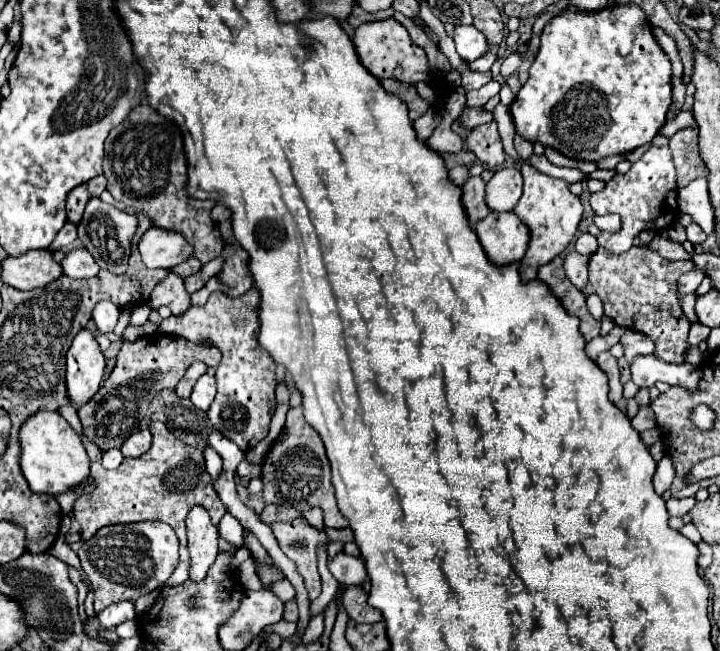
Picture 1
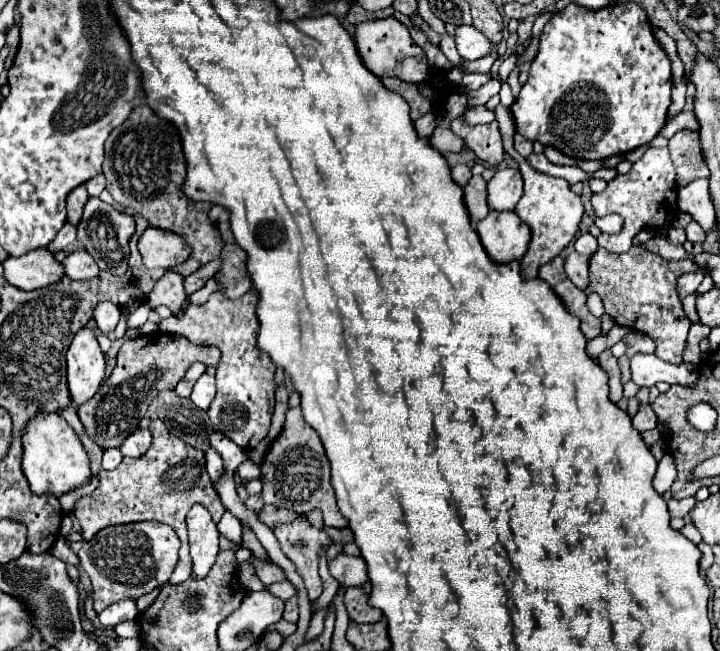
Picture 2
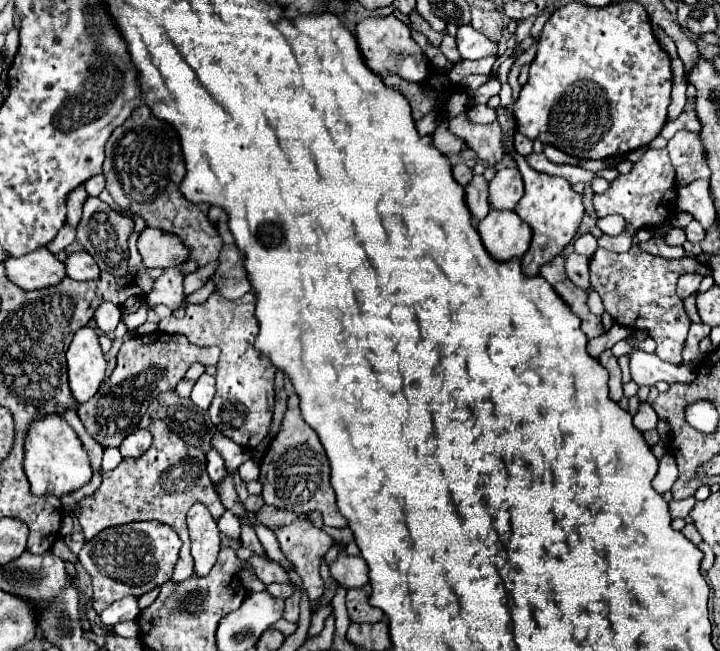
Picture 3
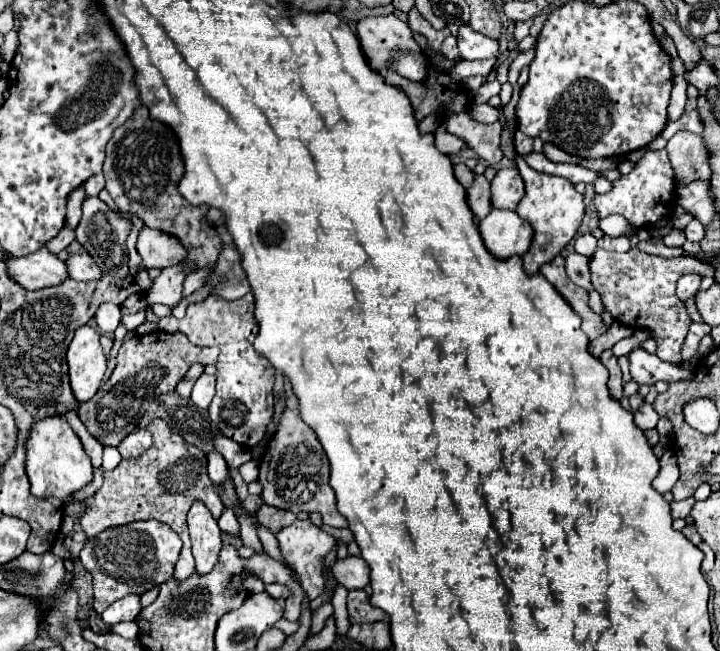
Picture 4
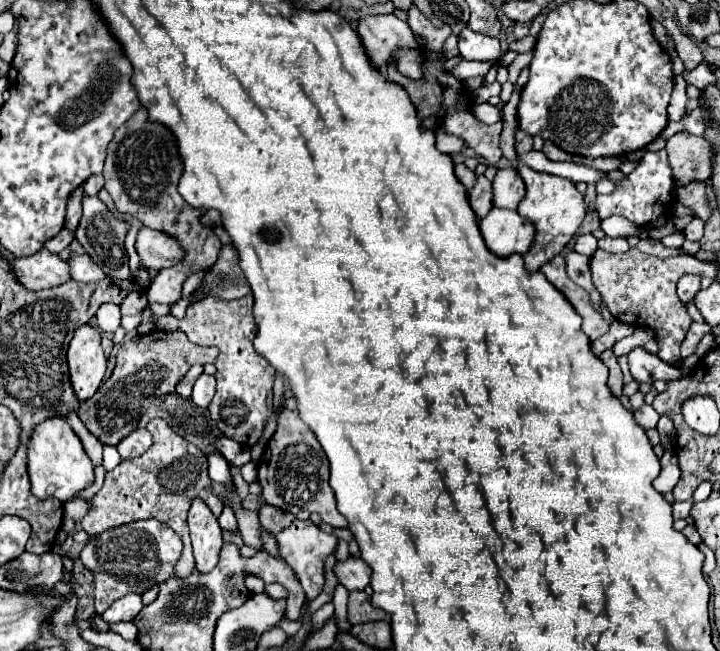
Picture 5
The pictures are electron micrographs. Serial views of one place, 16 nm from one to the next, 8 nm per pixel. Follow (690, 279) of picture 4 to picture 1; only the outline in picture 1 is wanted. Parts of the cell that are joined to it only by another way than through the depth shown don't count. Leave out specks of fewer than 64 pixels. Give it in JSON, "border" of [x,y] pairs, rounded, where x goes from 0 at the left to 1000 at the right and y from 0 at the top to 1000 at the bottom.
{"border":[[[961,415],[961,418],[953,418],[950,424],[944,424],[942,430],[942,449],[944,452],[961,452],[967,449],[967,442],[972,439],[972,433],[978,430],[978,418],[975,415]]]}

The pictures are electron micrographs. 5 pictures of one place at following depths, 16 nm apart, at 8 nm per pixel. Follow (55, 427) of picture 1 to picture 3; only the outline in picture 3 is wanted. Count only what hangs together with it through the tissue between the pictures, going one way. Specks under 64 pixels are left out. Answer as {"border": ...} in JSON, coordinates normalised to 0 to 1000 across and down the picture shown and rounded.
{"border":[[[56,639],[56,645],[47,645],[39,654],[33,670],[33,725],[39,731],[44,759],[72,759],[78,765],[114,750],[128,734],[125,704],[111,673],[86,639]]]}

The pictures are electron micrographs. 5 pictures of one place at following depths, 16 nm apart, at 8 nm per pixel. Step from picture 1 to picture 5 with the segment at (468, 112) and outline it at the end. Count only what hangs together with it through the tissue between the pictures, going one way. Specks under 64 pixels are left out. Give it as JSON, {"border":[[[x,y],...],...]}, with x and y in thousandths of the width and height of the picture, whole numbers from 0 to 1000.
{"border":[[[658,160],[656,175],[661,175],[664,184],[675,187],[675,190],[694,187],[694,169],[689,163],[681,163],[681,160]]]}

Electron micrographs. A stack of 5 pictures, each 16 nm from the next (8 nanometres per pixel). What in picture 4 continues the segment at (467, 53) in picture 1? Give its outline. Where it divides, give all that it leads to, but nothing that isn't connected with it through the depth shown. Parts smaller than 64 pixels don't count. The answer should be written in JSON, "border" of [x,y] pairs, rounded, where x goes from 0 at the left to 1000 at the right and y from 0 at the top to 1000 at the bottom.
{"border":[[[642,40],[636,46],[636,77],[644,92],[669,92],[692,86],[692,65],[678,61],[678,55],[656,46],[653,40]]]}

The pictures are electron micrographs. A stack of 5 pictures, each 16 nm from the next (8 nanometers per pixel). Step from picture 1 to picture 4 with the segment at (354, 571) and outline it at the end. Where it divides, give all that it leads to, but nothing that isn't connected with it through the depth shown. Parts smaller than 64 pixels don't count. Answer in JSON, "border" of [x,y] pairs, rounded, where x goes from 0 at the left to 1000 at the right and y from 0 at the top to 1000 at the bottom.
{"border":[[[494,854],[467,857],[467,863],[461,866],[458,879],[467,888],[467,894],[475,897],[483,906],[506,903],[514,894],[514,873],[511,873],[511,866],[503,857],[494,857]]]}

